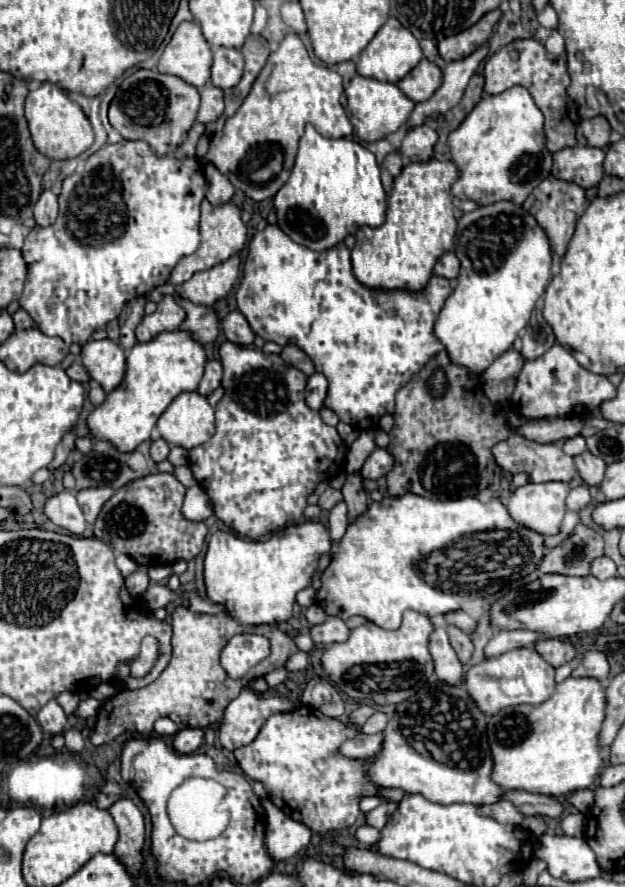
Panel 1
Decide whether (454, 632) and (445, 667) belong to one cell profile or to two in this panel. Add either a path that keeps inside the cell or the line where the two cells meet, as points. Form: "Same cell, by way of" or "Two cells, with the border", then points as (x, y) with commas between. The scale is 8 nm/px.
Two cells, with the border (446, 626), (449, 635), (450, 645), (452, 645), (452, 649), (454, 649), (454, 651), (456, 652), (458, 659), (465, 666)

